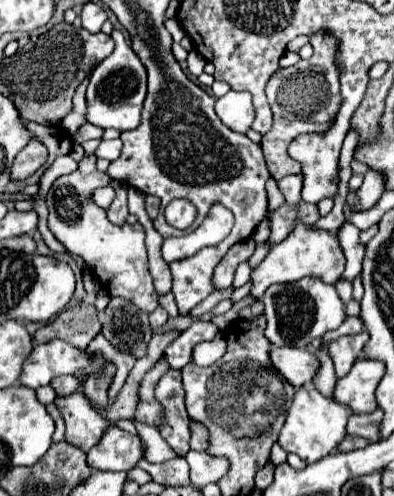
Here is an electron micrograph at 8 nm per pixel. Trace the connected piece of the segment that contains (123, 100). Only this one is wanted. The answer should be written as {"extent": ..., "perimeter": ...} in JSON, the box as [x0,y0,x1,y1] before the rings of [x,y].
{"extent":[86,29,146,131],"perimeter":[[[114,29],[112,39],[116,43],[114,53],[108,61],[102,61],[90,75],[88,91],[86,91],[86,121],[96,127],[112,127],[118,131],[130,131],[140,125],[140,113],[146,99],[146,67],[134,55],[132,47],[126,43],[122,31]]]}

